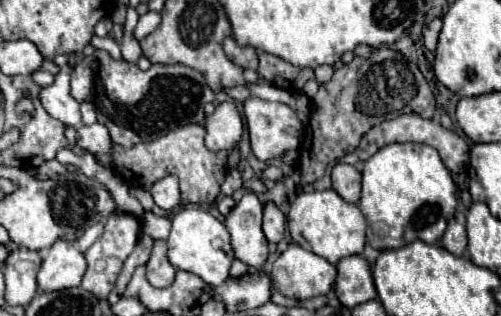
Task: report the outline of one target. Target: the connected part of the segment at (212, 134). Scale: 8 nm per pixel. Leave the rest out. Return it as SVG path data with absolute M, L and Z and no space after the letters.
M222 102L216 106L214 114L206 118L206 146L214 152L230 150L238 144L242 136L242 118L232 102Z

